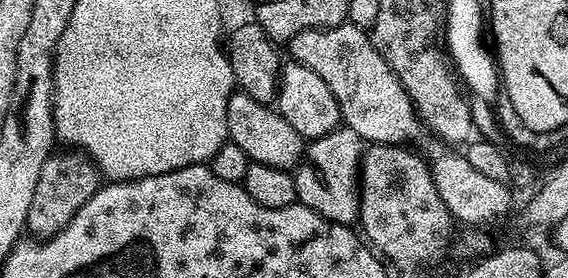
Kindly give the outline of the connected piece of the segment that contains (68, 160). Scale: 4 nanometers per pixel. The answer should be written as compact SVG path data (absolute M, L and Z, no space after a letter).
M79 150L63 151L67 152L56 151L45 166L41 166L41 178L37 178L37 190L33 190L33 202L27 215L26 231L32 237L50 238L57 235L101 187L101 173L90 156Z

